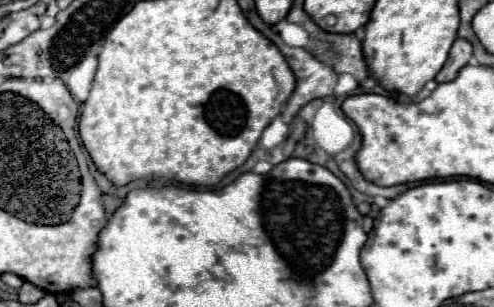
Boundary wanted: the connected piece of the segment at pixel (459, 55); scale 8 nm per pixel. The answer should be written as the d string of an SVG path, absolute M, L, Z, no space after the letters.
M458 38L458 40L452 44L452 50L450 50L450 54L448 54L446 64L444 64L442 70L436 74L434 80L436 80L438 84L454 80L454 78L458 76L458 72L468 64L470 56L472 56L472 46L470 46L470 42Z

